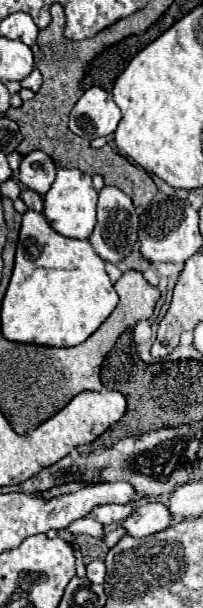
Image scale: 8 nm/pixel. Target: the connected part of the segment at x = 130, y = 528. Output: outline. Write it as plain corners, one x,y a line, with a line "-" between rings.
149,501
137,511
133,511
127,519
119,523
127,535
131,537
145,537
157,531
163,531
171,525
171,513
163,503

